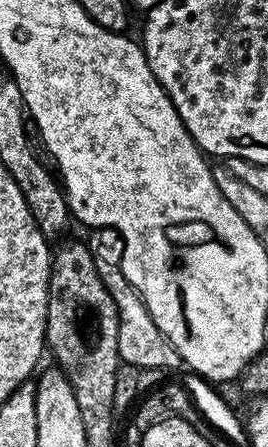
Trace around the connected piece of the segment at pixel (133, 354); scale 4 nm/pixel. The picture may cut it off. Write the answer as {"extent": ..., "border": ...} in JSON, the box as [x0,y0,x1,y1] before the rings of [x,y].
{"extent":[87,232,182,372],"border":[[[92,232],[87,235],[88,250],[94,256],[94,268],[98,276],[102,276],[102,284],[106,284],[106,292],[114,300],[114,308],[118,308],[118,356],[125,366],[134,366],[141,372],[147,370],[181,369],[182,363],[174,344],[166,340],[162,328],[154,324],[154,316],[150,316],[150,308],[146,308],[144,298],[126,280],[120,267],[120,257],[124,255],[123,245],[115,237],[107,238],[107,233]]]}

